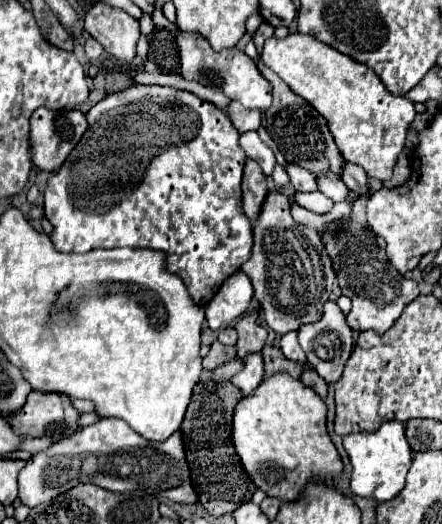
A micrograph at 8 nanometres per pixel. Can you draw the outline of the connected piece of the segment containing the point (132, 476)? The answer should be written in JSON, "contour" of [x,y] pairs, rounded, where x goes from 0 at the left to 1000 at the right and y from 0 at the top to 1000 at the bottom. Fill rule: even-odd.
{"contour":[[[226,800],[208,811],[186,815],[163,834],[131,842],[109,861],[72,868],[59,880],[59,891],[45,899],[41,922],[41,948],[63,968],[81,968],[100,956],[113,956],[131,941],[172,929],[172,922],[213,922],[258,941],[321,933],[339,945],[398,960],[448,956],[448,945],[439,941],[430,922],[407,823],[398,823],[371,845],[339,845],[321,838],[308,823],[299,823],[285,807],[276,807],[276,800]]]}

